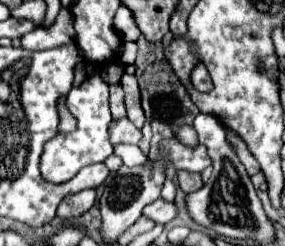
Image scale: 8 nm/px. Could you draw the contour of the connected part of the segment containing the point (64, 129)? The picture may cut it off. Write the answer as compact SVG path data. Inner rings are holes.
M61 97L57 101L57 109L59 113L59 131L62 133L69 133L76 129L76 119L70 113L65 104L65 97Z

